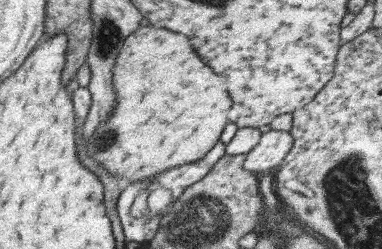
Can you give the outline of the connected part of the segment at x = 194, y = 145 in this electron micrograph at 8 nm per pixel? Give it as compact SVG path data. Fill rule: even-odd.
M140 26L136 30L137 31L125 39L125 44L117 54L116 62L113 66L112 86L115 92L116 102L112 109L112 114L108 117L104 125L99 127L97 133L92 135L91 141L84 143L85 151L90 153L93 159L102 165L103 169L107 169L107 171L112 172L119 178L122 186L153 178L153 176L163 173L166 169L173 169L185 165L186 163L194 163L198 161L198 159L205 157L205 155L213 149L213 146L219 143L222 131L229 123L227 111L231 109L231 97L229 97L229 93L227 93L227 85L225 85L223 75L217 75L211 67L207 67L207 65L195 55L195 51L189 47L187 37L183 37L181 33L173 33L173 31L157 29L157 27Z

